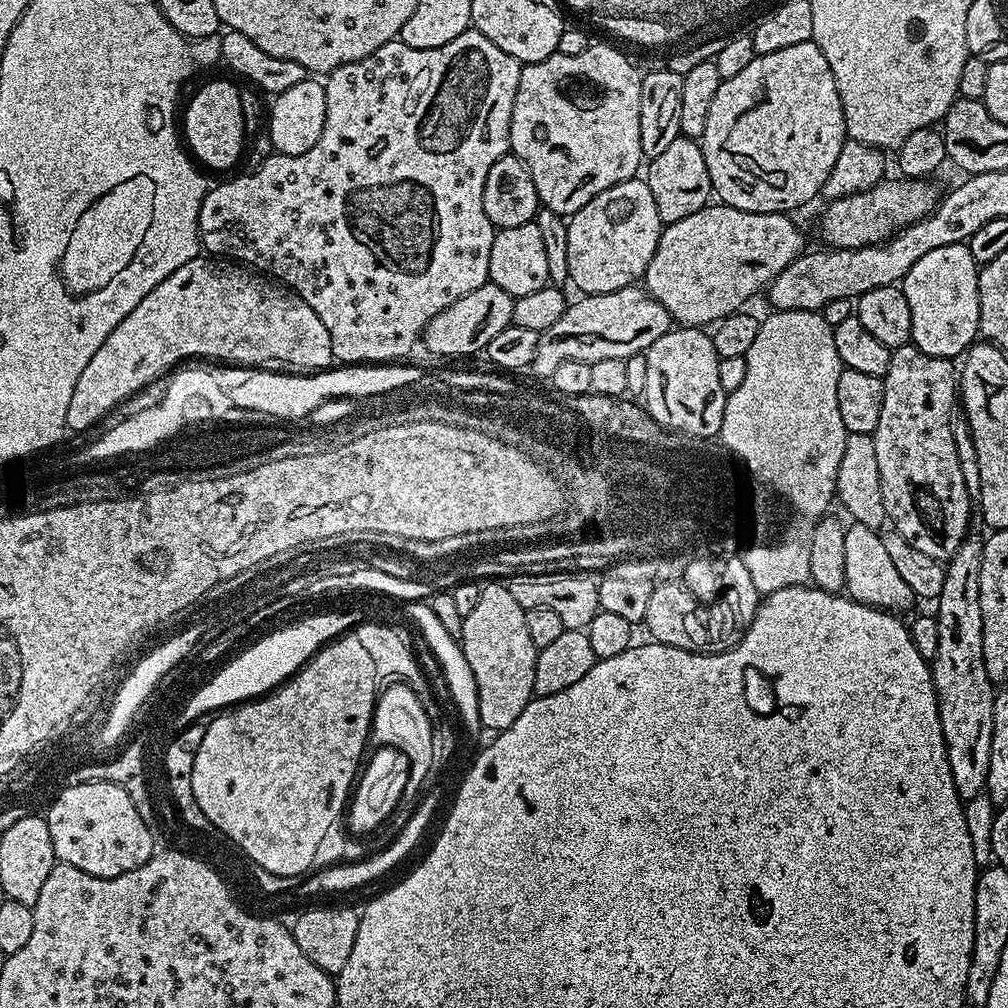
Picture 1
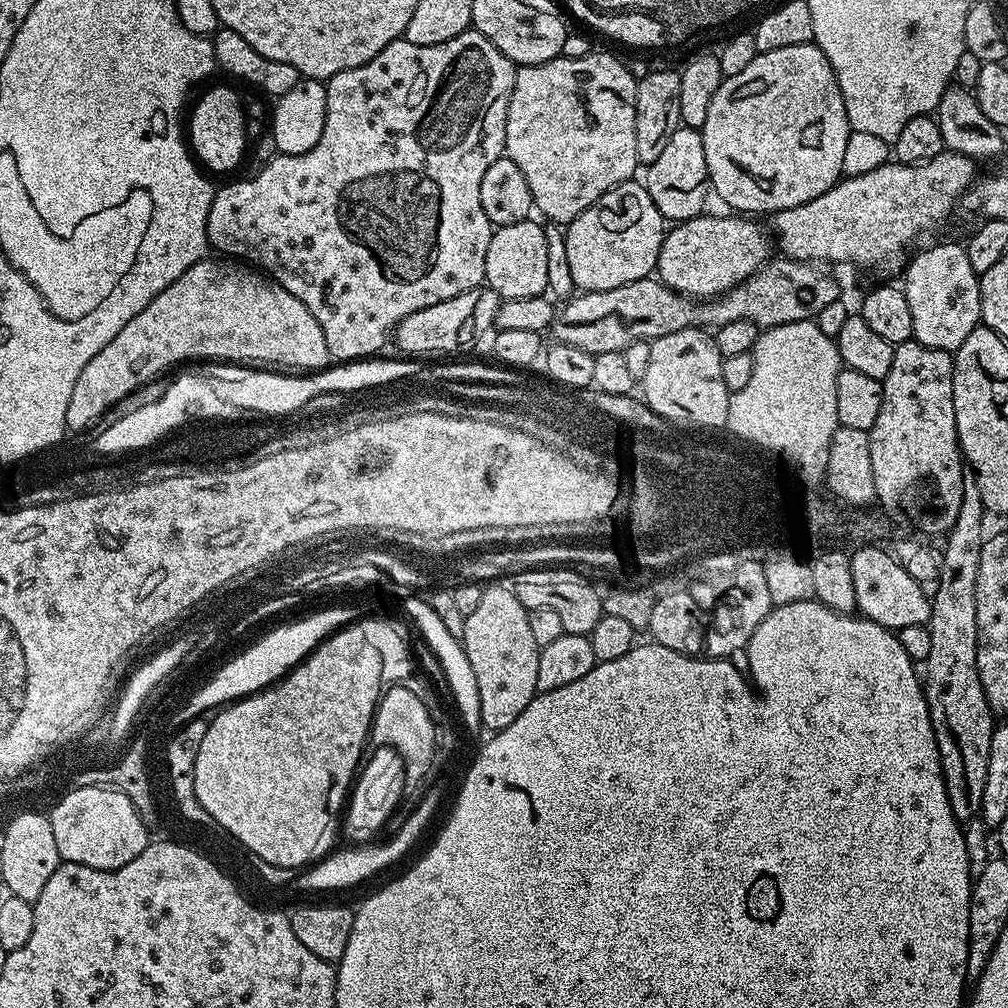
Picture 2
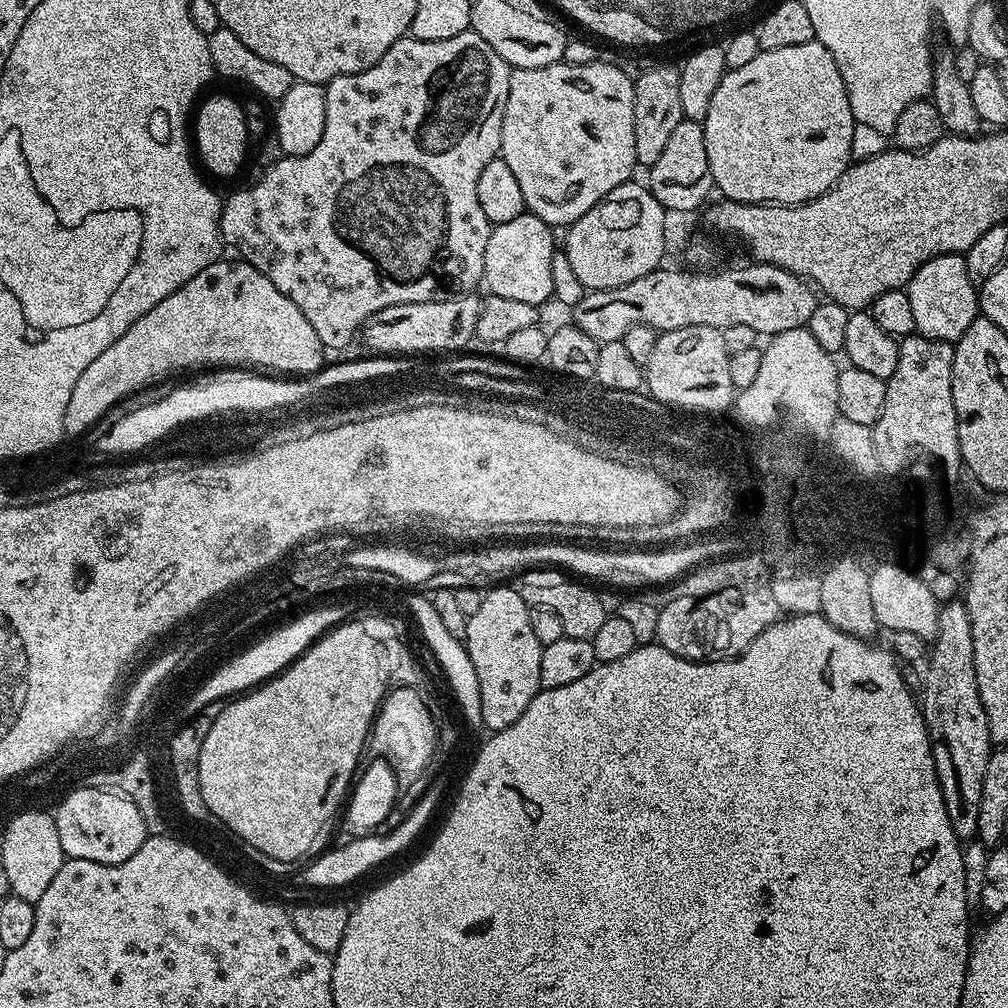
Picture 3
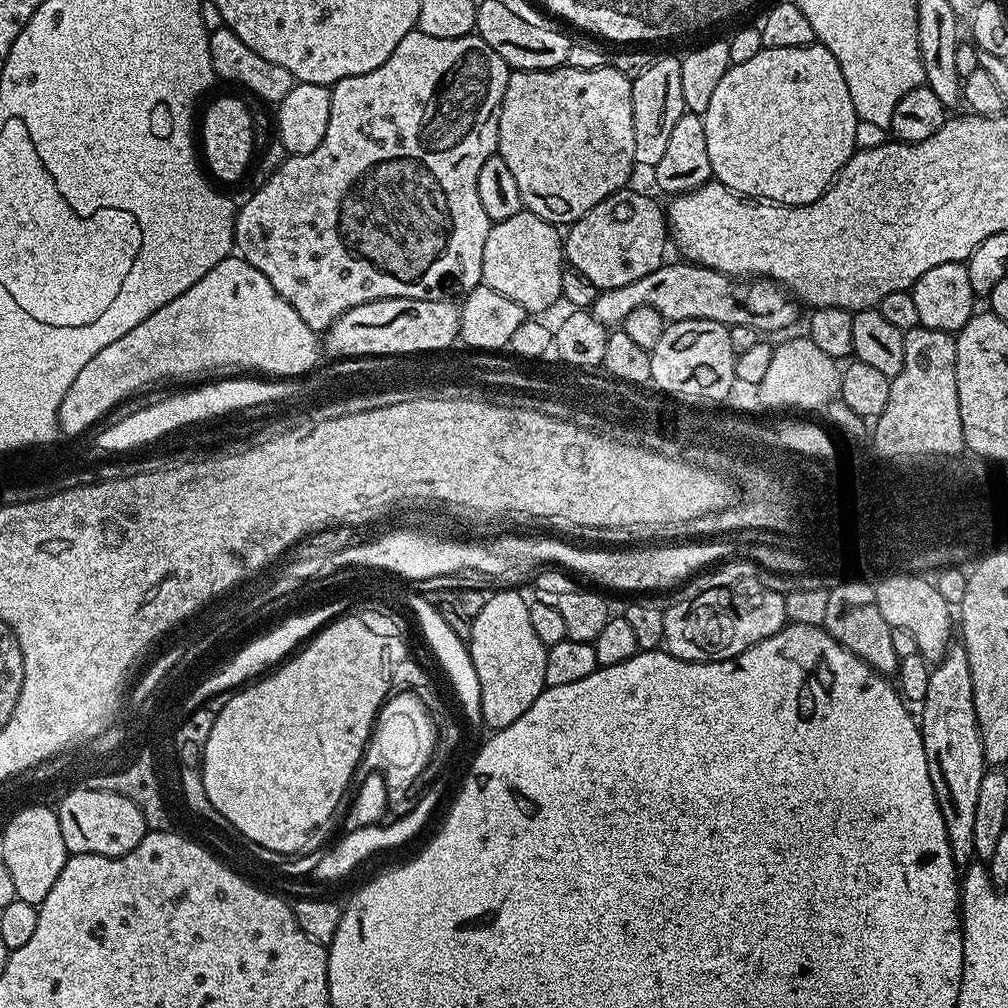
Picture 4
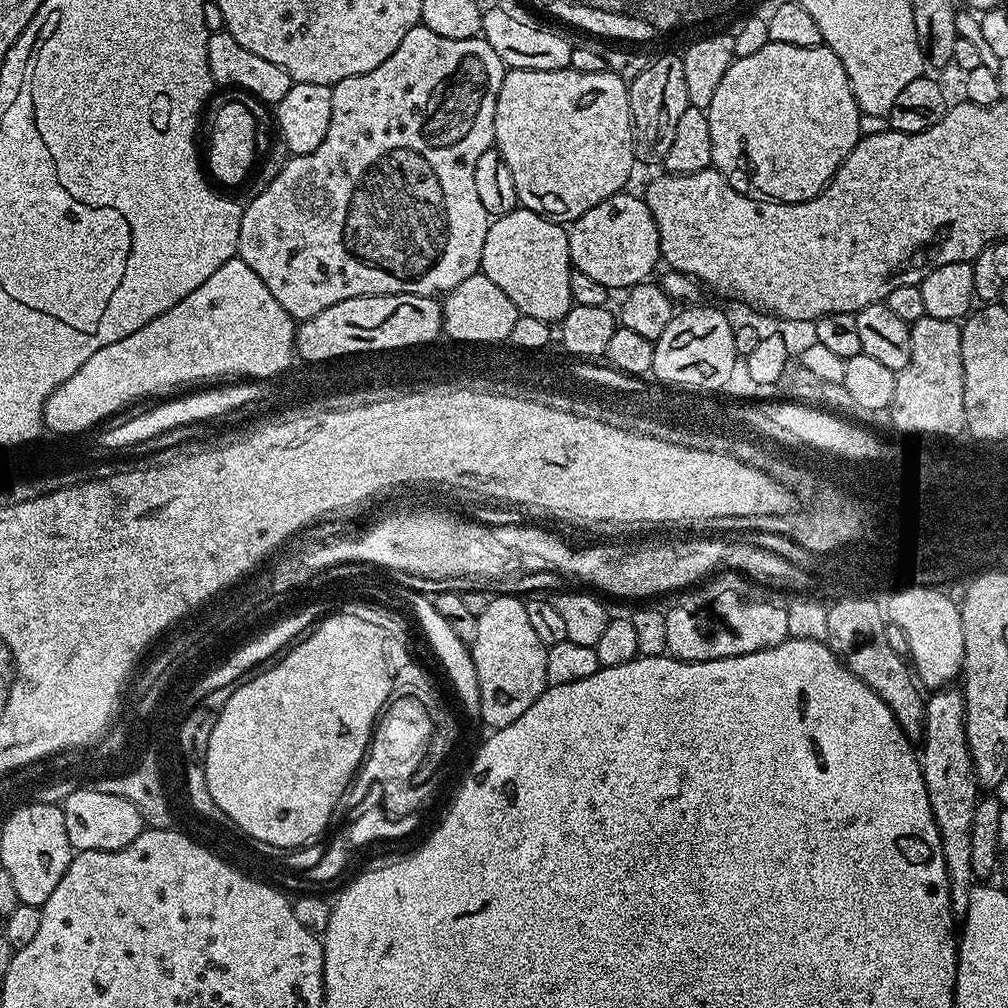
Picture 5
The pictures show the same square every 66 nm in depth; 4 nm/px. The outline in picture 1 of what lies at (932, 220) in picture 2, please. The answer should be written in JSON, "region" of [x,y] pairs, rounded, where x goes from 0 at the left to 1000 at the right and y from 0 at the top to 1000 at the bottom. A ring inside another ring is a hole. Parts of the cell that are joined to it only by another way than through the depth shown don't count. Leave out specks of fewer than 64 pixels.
{"region":[[[878,177],[858,190],[836,194],[820,203],[821,215],[817,218],[818,243],[825,246],[854,246],[876,242],[890,228],[917,217],[931,201],[929,187],[917,177]]]}

